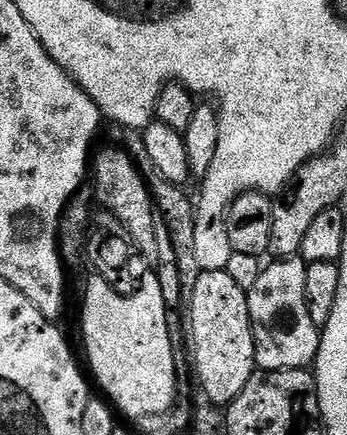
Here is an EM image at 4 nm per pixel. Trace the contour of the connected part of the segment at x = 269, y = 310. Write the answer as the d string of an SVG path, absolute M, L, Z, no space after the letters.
M276 258L265 267L258 282L248 292L248 309L252 333L256 343L256 367L265 372L278 370L307 369L315 361L320 349L321 329L314 326L310 310L306 310L306 270L308 265L299 258Z

